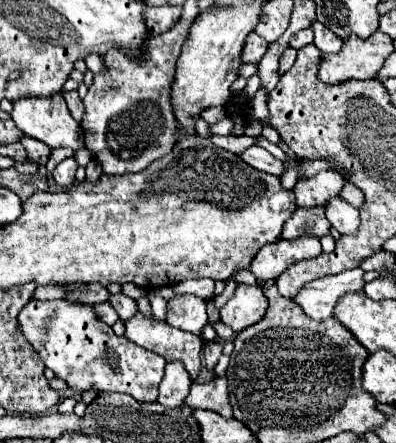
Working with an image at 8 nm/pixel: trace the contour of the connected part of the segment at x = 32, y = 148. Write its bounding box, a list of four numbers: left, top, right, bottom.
[20,136,50,166]

